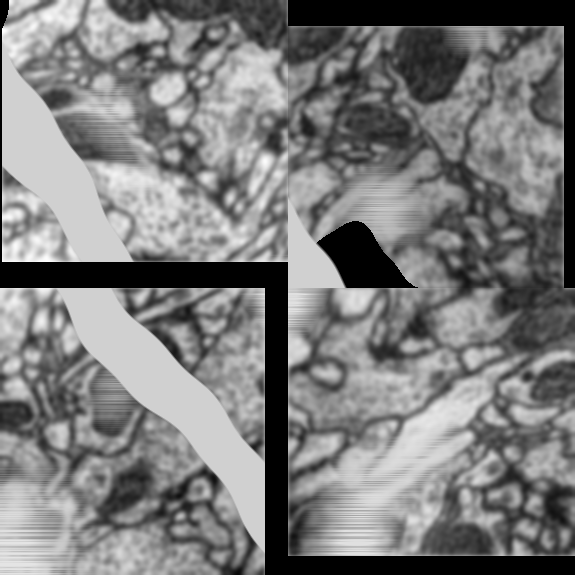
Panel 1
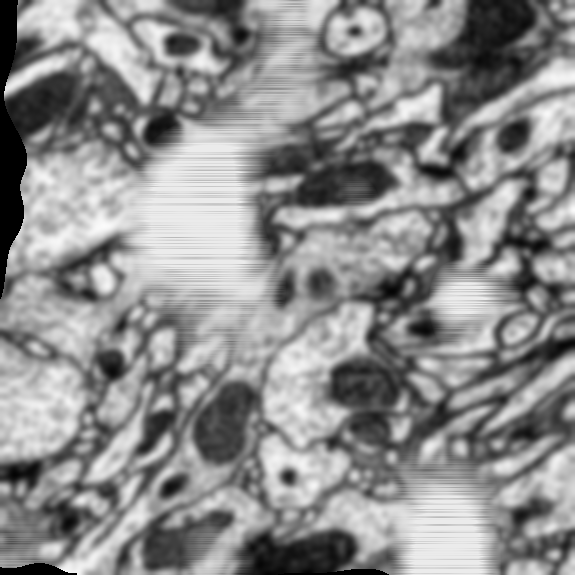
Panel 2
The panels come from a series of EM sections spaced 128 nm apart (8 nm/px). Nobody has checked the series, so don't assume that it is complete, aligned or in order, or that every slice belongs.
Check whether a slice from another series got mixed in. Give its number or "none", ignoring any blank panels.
none

